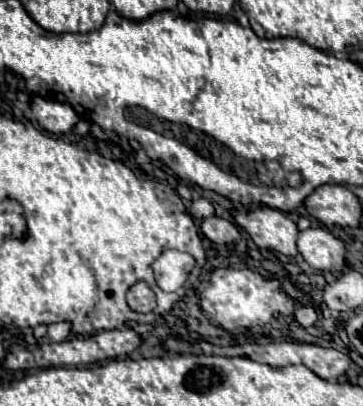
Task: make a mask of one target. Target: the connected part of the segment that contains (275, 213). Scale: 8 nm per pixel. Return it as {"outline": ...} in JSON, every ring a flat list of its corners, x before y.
{"outline":[[257,207,253,211,231,209,235,223,249,233,261,249,275,249,287,257,297,255,295,237,299,233,287,213,271,207]]}

